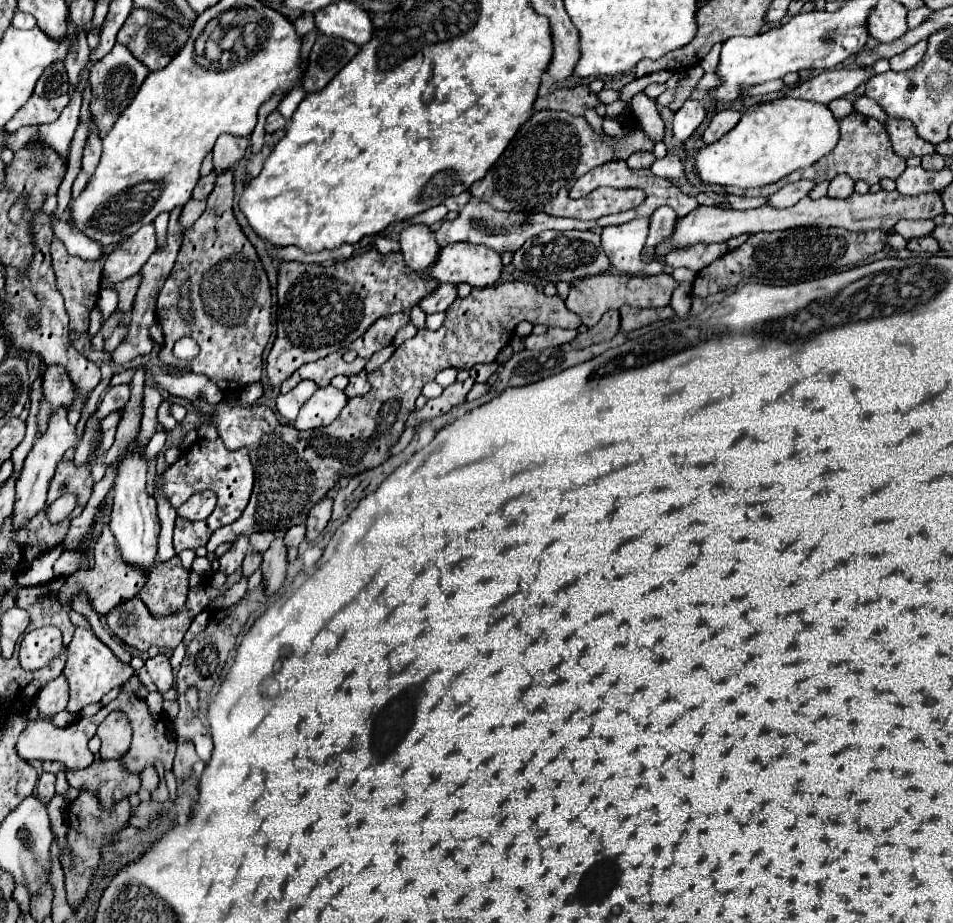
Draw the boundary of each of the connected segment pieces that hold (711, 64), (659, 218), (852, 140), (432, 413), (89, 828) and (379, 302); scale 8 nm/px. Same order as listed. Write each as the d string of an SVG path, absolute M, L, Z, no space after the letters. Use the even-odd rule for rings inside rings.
M721 43L713 45L713 49L701 59L701 65L705 69L705 73L715 73L717 71L717 63L719 63L719 53L721 53Z
M661 207L657 209L653 215L651 215L651 223L649 223L649 237L647 237L647 243L645 243L645 249L643 249L643 259L645 261L656 260L655 250L659 243L667 241L667 237L671 235L673 231L673 225L677 221L677 215L673 209L669 207Z
M853 111L851 115L843 117L837 121L839 123L839 143L837 147L827 153L821 161L817 161L817 165L811 165L809 169L801 169L801 171L793 171L789 173L787 177L783 177L781 181L773 183L773 185L767 185L767 187L759 187L759 189L737 189L737 187L725 187L727 193L733 193L733 195L739 195L739 197L755 197L755 195L773 195L775 191L779 191L783 185L787 183L795 183L799 179L813 179L813 181L831 181L833 177L841 175L841 173L847 173L853 181L867 181L869 185L875 185L879 183L881 179L897 179L903 171L905 171L905 159L895 155L893 149L891 149L891 141L889 141L889 135L883 127L883 123L879 123L877 119L873 117L865 117L857 111Z
M469 377L469 379L463 381L463 383L453 383L453 385L445 387L445 391L443 391L439 397L429 399L423 409L415 409L415 411L409 415L409 419L405 421L405 427L417 427L419 423L423 423L423 421L427 421L427 419L433 419L433 417L439 417L439 415L451 411L453 407L465 403L467 393L469 393L469 389L473 387L473 383L475 383L475 381Z
M81 791L79 797L69 803L69 807L67 807L67 821L69 821L67 851L71 853L73 861L63 871L65 871L67 901L69 901L71 907L77 907L83 901L83 897L87 893L87 887L89 887L89 881L91 881L91 873L99 865L101 847L105 847L113 839L113 835L127 825L129 815L131 815L129 799L117 801L117 805L113 805L111 809L103 809L99 799L97 799L97 795L89 793L89 791Z
M369 249L363 255L349 257L343 263L335 263L331 267L321 265L305 265L297 261L283 263L279 269L279 309L277 309L277 339L267 357L267 379L271 387L279 387L293 371L301 365L317 361L329 353L345 349L357 337L361 337L379 317L387 317L393 313L409 311L415 303L419 303L425 295L429 295L437 287L437 281L421 281L403 261L401 253L381 255L377 249Z

